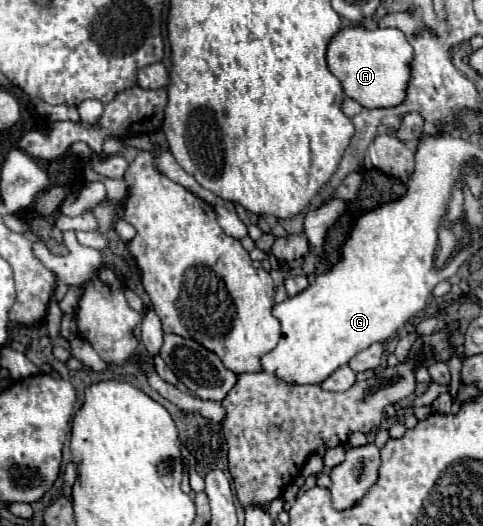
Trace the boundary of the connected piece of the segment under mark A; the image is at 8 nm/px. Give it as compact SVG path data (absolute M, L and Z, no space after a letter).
M348 26L332 36L326 50L328 68L342 82L344 94L358 100L364 108L390 108L406 98L412 56L414 50L398 28L368 30Z

